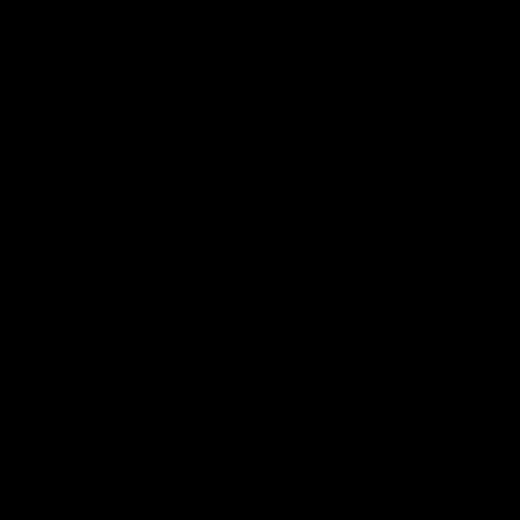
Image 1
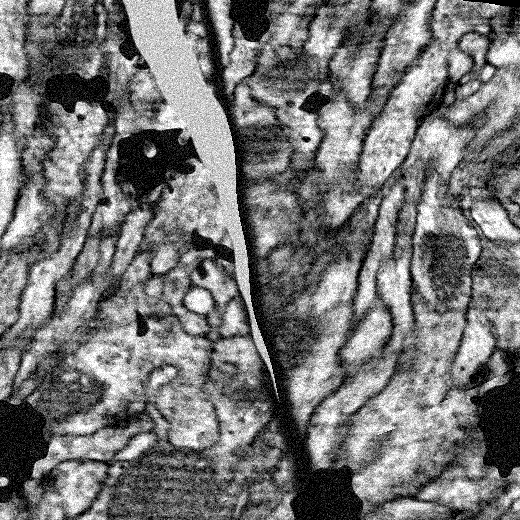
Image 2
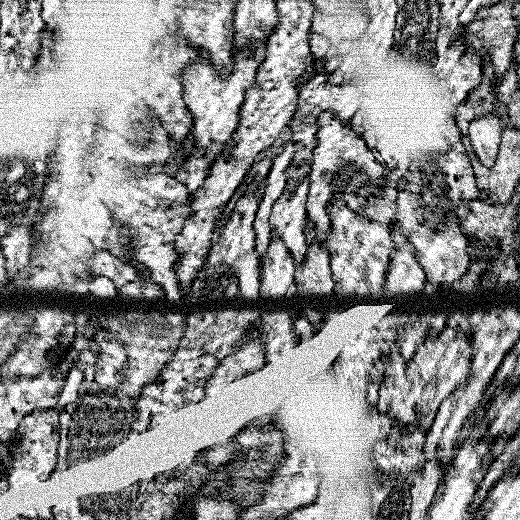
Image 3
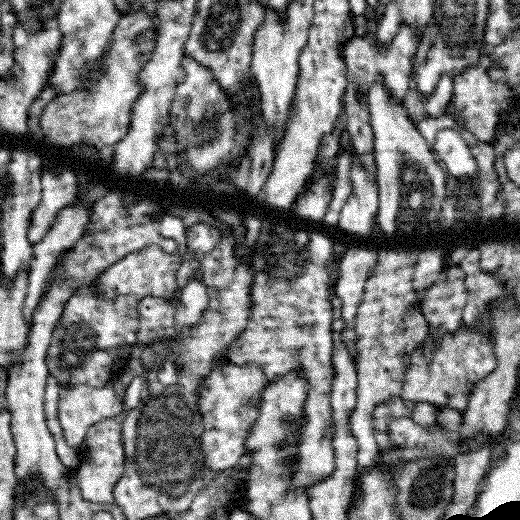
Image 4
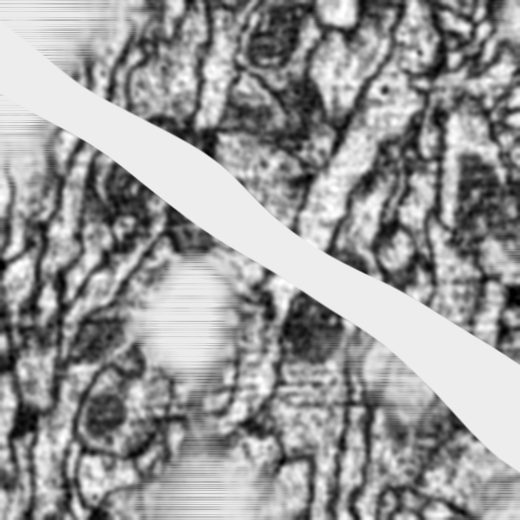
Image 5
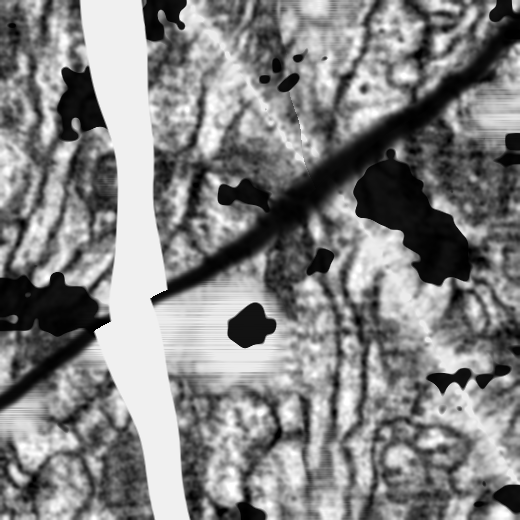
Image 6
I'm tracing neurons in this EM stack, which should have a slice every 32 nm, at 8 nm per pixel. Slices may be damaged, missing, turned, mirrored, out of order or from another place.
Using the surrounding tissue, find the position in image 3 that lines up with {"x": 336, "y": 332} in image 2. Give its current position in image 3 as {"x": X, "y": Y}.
{"x": 250, "y": 277}

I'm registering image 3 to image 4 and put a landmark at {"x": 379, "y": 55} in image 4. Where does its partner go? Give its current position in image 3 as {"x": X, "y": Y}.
{"x": 337, "y": 85}

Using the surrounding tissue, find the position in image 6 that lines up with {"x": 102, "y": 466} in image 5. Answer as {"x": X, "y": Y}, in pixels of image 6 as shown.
{"x": 39, "y": 430}

